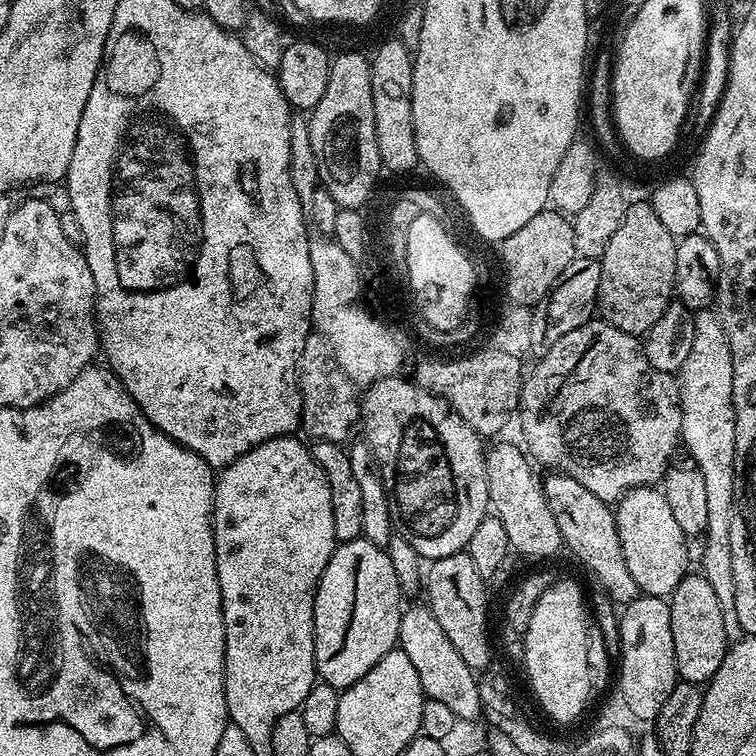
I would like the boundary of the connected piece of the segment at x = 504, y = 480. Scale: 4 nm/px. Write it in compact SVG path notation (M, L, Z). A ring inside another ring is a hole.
M496 444L493 448L491 445L484 453L488 503L491 511L502 522L508 547L513 553L552 556L562 548L558 522L554 522L554 514L550 514L550 506L544 497L541 473L535 472L537 469L527 451L517 444Z

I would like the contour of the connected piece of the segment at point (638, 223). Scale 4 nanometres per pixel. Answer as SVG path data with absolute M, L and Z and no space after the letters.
M629 203L622 214L622 223L614 230L610 246L600 257L599 311L603 319L618 330L629 332L637 338L662 318L676 291L676 245L677 237L662 226L651 203Z

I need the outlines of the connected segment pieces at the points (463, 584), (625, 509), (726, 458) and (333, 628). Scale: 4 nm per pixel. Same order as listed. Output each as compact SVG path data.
M466 550L431 561L426 568L428 609L438 618L438 626L442 626L454 650L458 650L462 662L474 670L487 669L491 665L488 663L492 660L492 646L494 650L493 641L488 641L488 592L484 584L485 577L478 574Z
M659 487L632 488L615 505L616 525L618 526L618 542L622 542L622 554L626 558L626 567L630 570L634 582L638 582L641 593L646 596L671 597L672 591L682 582L682 578L689 571L688 544L689 541L682 534L674 514L670 514L663 491Z
M700 310L695 313L694 347L679 370L682 430L680 439L687 453L696 459L698 470L706 481L706 530L704 543L704 568L702 574L722 606L722 622L726 625L729 641L741 639L738 614L734 610L734 566L730 562L730 514L734 498L734 362L724 327L715 311Z
M363 538L337 543L314 598L316 675L331 688L349 688L377 664L400 639L402 593L394 562L381 545Z

